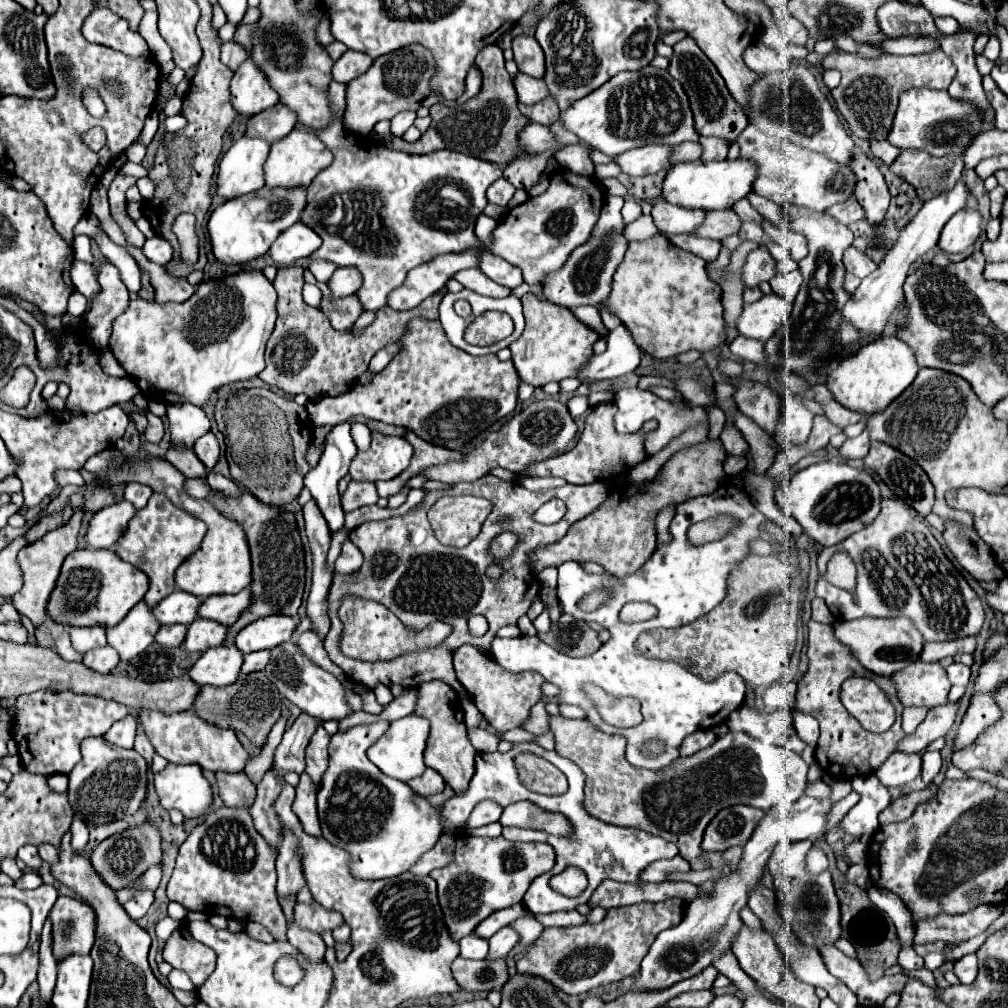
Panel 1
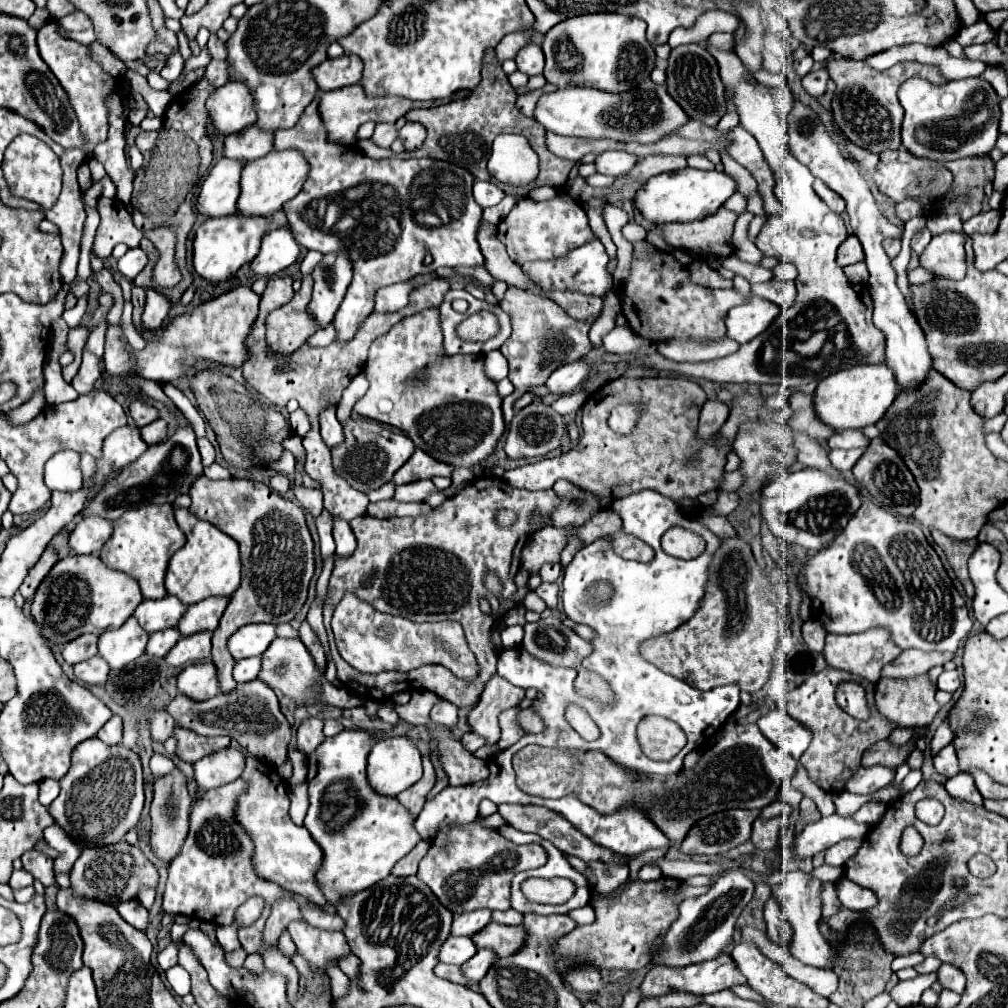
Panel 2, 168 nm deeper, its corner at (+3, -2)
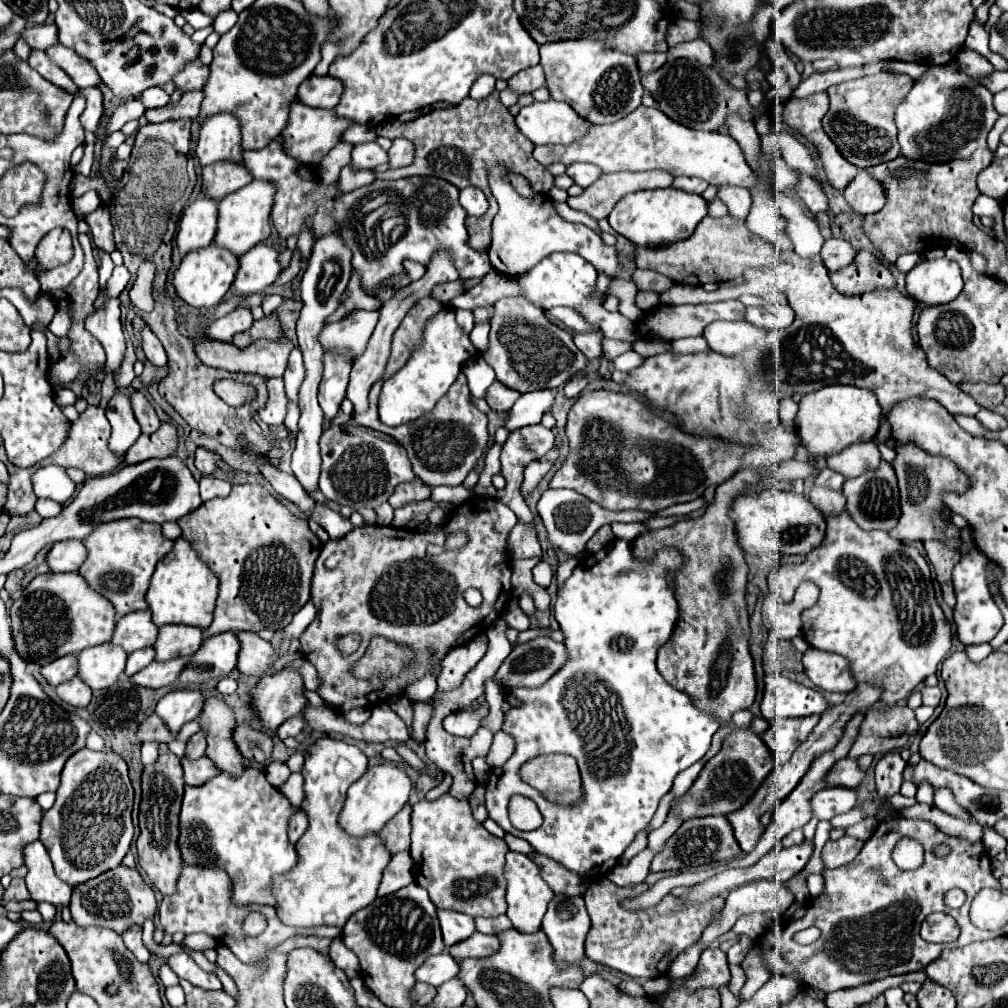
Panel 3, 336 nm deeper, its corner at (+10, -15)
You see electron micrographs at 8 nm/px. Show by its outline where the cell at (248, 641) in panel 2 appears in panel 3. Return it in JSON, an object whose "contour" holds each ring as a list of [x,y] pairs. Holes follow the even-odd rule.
{"contour":[[[235,633],[215,635],[205,639],[195,655],[189,657],[179,681],[185,685],[207,685],[237,669],[239,637]]]}

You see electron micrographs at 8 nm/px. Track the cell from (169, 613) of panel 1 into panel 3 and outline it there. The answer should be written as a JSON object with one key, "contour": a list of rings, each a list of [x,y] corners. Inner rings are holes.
{"contour":[[[135,611],[135,613],[127,613],[125,617],[121,617],[117,621],[111,643],[121,645],[127,653],[133,653],[137,649],[151,647],[155,643],[157,635],[159,635],[159,631],[151,619],[151,613]]]}

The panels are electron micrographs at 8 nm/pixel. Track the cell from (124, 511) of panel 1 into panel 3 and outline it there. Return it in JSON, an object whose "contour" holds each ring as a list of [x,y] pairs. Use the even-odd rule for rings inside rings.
{"contour":[[[75,539],[59,541],[47,553],[47,565],[51,571],[57,573],[77,571],[83,565],[83,559],[87,559],[87,547],[83,547],[83,541],[75,541]]]}

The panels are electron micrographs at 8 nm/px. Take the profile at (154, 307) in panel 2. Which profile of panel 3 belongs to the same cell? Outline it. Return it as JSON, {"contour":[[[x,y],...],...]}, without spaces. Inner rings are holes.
{"contour":[[[147,325],[141,329],[141,347],[145,351],[145,357],[155,367],[163,367],[167,363],[167,355],[165,355],[165,349],[163,349],[161,341],[155,337],[155,333]]]}

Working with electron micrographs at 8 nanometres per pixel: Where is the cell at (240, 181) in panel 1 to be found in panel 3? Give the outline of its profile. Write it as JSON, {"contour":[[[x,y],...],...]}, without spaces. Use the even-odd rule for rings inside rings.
{"contour":[[[199,195],[183,213],[177,227],[177,247],[181,253],[207,247],[215,237],[219,203],[215,199],[207,199],[207,195]]]}

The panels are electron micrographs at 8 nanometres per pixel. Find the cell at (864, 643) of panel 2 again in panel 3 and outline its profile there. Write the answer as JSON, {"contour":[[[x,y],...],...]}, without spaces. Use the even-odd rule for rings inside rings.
{"contour":[[[809,647],[803,655],[803,665],[809,679],[825,691],[849,693],[857,685],[851,663],[843,659],[843,655]]]}

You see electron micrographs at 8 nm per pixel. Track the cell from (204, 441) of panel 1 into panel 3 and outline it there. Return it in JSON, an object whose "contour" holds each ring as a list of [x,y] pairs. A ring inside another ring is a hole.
{"contour":[[[199,447],[197,453],[195,453],[195,467],[203,475],[211,475],[215,471],[215,453],[205,449],[205,447]]]}

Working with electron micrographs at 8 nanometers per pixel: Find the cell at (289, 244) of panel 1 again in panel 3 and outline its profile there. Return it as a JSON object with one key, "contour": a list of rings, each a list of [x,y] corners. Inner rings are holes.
{"contour":[[[265,243],[255,245],[251,251],[239,257],[239,271],[233,281],[233,289],[239,295],[253,295],[265,291],[281,273],[279,253]]]}

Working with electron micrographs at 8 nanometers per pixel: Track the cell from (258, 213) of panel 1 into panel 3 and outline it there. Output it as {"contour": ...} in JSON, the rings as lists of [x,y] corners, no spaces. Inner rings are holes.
{"contour":[[[211,243],[211,247],[203,247],[199,251],[189,251],[179,269],[173,275],[173,285],[177,289],[177,295],[187,301],[193,307],[215,307],[221,303],[223,295],[229,291],[235,273],[239,269],[239,257],[231,251]]]}

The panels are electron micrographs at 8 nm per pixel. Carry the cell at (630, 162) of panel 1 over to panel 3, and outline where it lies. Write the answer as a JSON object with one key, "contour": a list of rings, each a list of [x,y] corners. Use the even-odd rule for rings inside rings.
{"contour":[[[573,163],[567,167],[567,175],[573,177],[573,181],[585,189],[593,185],[603,175],[603,171],[599,171],[599,167],[591,163]]]}

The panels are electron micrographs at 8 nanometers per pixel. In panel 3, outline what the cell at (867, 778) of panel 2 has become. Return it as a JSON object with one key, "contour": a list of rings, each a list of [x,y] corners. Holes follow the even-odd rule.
{"contour":[[[827,787],[811,799],[811,805],[817,819],[831,819],[857,805],[857,791],[849,787]]]}

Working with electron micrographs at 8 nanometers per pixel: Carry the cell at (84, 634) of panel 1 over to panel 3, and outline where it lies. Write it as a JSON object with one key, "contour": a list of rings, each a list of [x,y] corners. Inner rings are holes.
{"contour":[[[65,655],[63,659],[55,659],[55,663],[45,665],[41,673],[53,687],[57,687],[59,683],[77,675],[77,655]]]}

